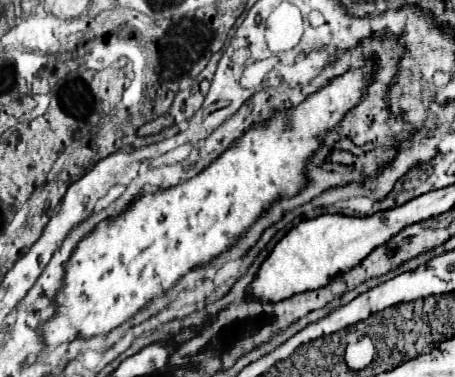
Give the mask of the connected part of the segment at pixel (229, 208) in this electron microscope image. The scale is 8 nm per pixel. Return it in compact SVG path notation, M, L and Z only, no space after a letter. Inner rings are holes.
M368 63L360 69L344 73L342 77L326 85L320 93L310 95L296 109L274 115L270 123L254 125L240 141L236 141L194 179L166 191L142 193L120 217L100 223L88 237L78 243L66 265L64 289L58 293L58 311L48 323L40 327L46 349L50 351L56 345L68 343L76 335L92 337L108 333L110 329L122 325L132 317L132 313L144 307L146 301L168 291L178 281L178 277L188 273L192 267L220 255L230 245L230 235L238 237L246 227L254 223L254 219L266 209L266 205L274 203L282 195L298 193L306 183L304 165L308 157L318 149L320 137L362 99L362 89L366 85L364 77L372 69L374 65Z

